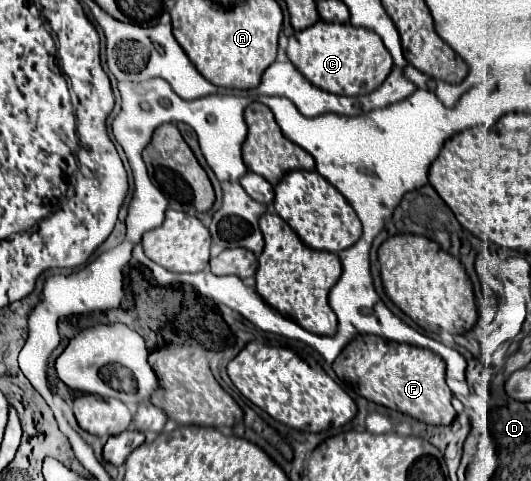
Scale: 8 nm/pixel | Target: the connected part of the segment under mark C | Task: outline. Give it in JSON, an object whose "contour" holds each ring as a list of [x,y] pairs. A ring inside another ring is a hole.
{"contour":[[[324,20],[296,32],[290,38],[288,58],[314,86],[344,96],[362,96],[374,92],[394,66],[390,52],[386,46],[382,46],[382,40],[372,30],[350,26],[348,22],[338,24]]]}

